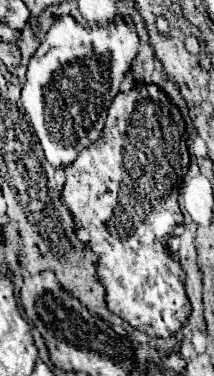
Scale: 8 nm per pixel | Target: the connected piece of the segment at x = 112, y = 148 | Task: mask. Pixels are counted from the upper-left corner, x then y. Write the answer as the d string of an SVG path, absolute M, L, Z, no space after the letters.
M135 84L129 92L115 96L101 138L81 150L71 166L61 168L65 180L61 196L65 206L77 228L89 232L85 250L97 254L97 282L105 288L105 308L149 336L173 336L185 326L191 314L191 304L185 294L185 270L167 246L175 226L183 222L177 196L191 160L187 138L185 120L171 98L155 84Z

